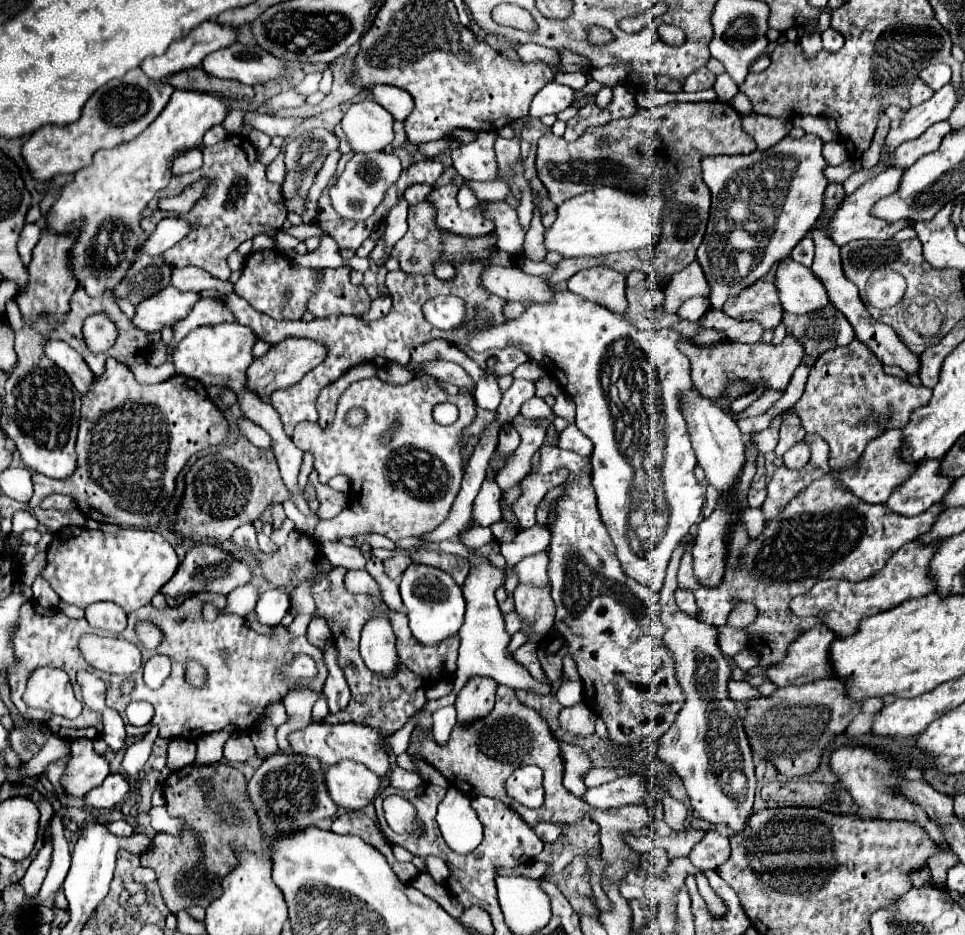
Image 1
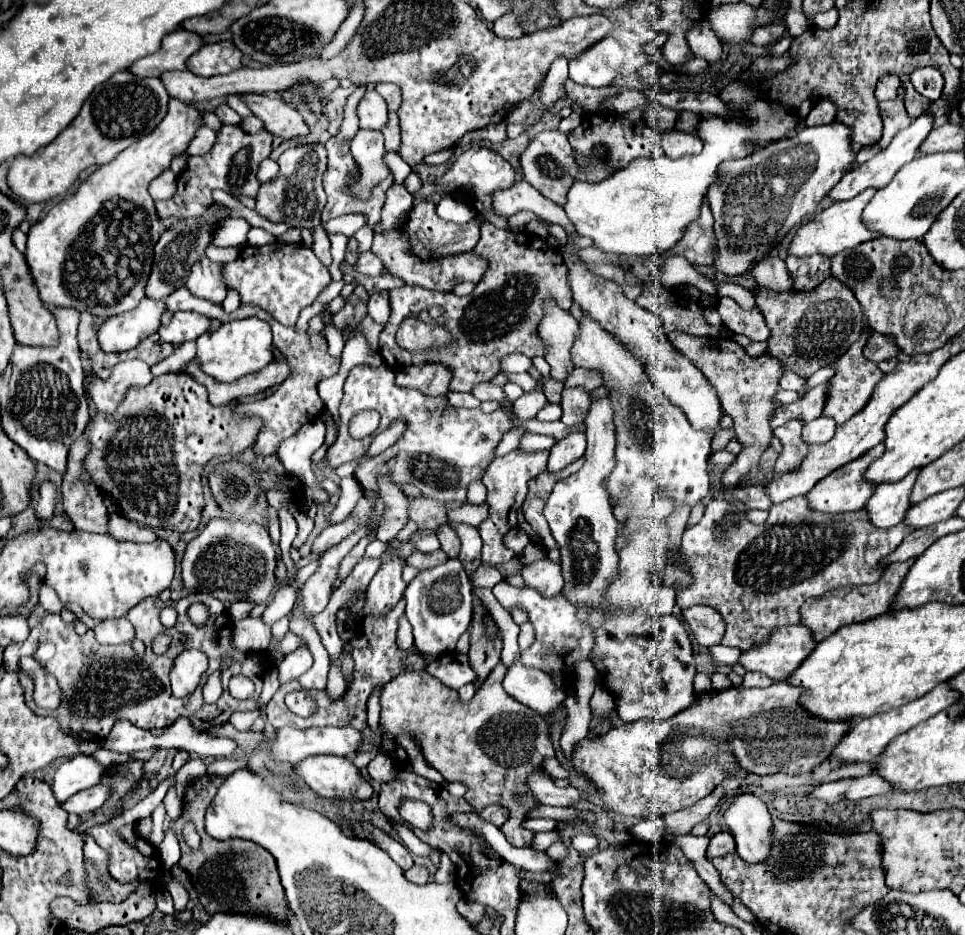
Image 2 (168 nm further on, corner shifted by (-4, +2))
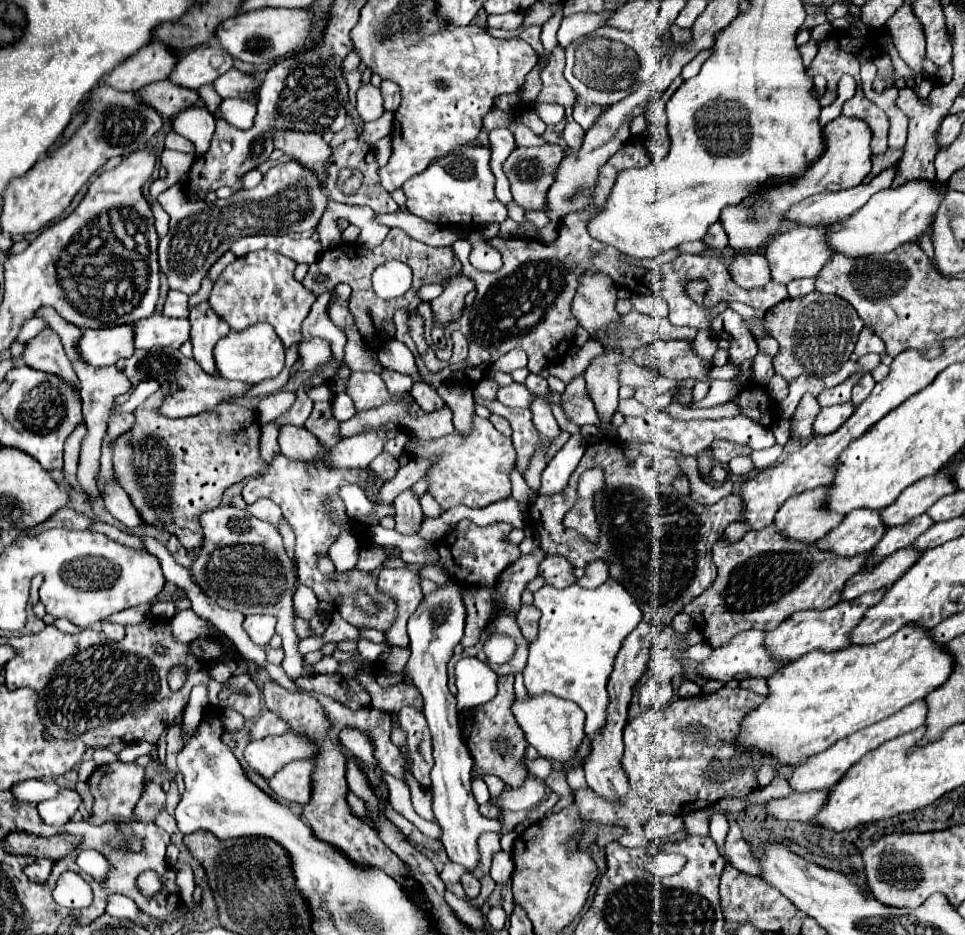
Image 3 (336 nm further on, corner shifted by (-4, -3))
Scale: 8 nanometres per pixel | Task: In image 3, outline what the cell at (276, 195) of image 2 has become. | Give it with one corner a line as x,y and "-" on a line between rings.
291,159
277,163
265,173
257,189
241,189
231,199
217,201
187,201
179,185
169,187
157,197
157,203
169,213
169,233
159,239
159,267
169,281
169,289
183,293
197,293
201,279
211,265
229,251
231,243
245,235
285,235
289,231
313,231
327,209
317,173

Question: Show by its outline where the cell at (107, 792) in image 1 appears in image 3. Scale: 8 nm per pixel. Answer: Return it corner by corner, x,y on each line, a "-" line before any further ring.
65,789
65,793
57,795
55,799
49,799
49,801
41,801
37,805
39,809
39,815
45,823
49,825
65,825
73,813
79,809
79,805
83,803
81,795
77,791
69,791

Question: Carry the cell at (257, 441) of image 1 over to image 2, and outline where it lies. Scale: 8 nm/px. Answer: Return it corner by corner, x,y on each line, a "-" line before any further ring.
313,420
299,428
291,438
279,444
277,456
283,462
287,474
299,478
305,486
315,482
315,474
311,468
311,454
321,448
325,442
325,424
321,420

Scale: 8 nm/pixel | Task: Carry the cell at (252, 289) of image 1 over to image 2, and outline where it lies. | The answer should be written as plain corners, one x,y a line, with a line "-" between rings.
275,242
275,244
261,246
261,248
245,246
239,252
237,260
223,266
223,282
225,282
227,290
237,290
239,292
239,298
241,298
243,306
251,304
251,306
257,306
257,308
265,308
265,312
269,312
283,326
295,326
295,322
299,318
299,312
305,306
313,304
313,300
321,294
321,290
331,282
331,276
329,276
329,270
319,262
319,258
313,254
311,248
303,248
301,244

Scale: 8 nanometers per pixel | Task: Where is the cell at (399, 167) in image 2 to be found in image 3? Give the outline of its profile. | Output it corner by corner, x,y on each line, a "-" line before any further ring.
383,137
383,139
377,143
375,155
377,155
377,163
379,163
381,167
389,161
389,157
391,157
391,137

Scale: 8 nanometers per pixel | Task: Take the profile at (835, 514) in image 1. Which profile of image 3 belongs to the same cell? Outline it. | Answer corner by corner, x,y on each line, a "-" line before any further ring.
775,523
751,531
739,541
729,541
723,535
713,545
717,579
695,601
685,605
683,613
693,619
695,629
703,633
705,641
717,649
737,633
749,629
773,631
781,621
801,609
827,609
839,603
845,581
851,579
869,557
871,551
857,557
837,557
835,553
819,549
815,543
783,537

